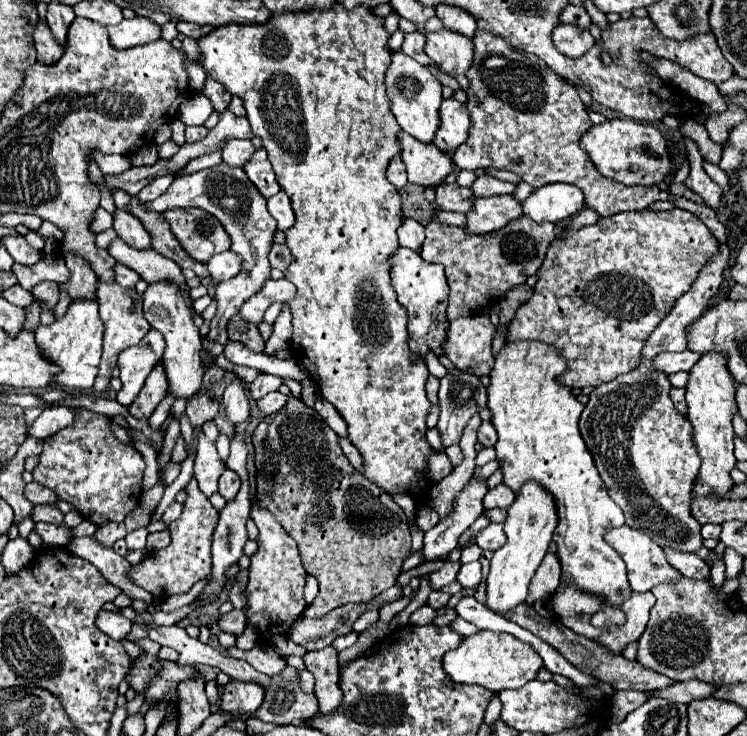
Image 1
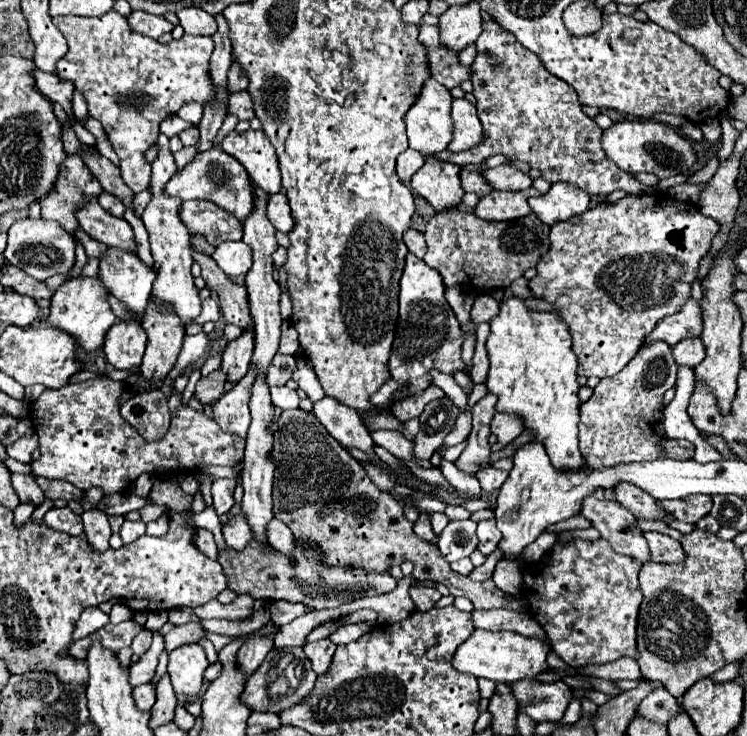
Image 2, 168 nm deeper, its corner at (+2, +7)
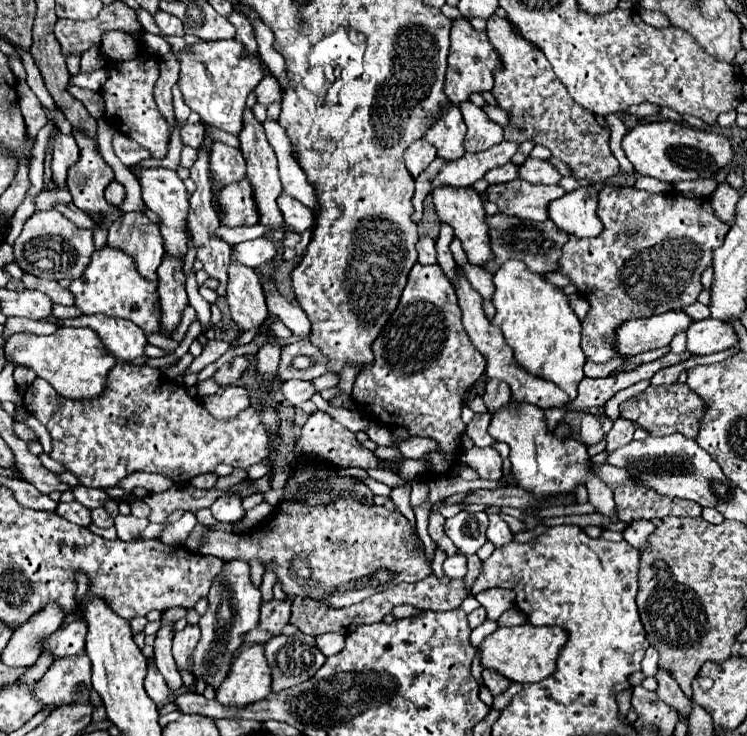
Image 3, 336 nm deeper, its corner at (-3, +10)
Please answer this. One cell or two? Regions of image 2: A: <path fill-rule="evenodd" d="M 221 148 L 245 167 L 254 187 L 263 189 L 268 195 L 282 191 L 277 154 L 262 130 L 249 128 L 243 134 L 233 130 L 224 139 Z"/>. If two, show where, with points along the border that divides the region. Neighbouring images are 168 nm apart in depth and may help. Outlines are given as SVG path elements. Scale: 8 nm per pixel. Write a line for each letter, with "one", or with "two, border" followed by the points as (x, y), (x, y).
A: one

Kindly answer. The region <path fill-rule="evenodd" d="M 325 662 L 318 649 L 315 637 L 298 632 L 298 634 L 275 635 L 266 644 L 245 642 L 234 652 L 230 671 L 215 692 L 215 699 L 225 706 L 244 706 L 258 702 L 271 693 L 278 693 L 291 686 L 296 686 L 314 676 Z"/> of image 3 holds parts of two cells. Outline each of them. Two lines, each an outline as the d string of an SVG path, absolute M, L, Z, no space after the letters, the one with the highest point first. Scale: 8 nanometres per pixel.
M300 632L291 636L275 635L266 642L265 655L271 668L271 693L305 682L325 662L315 637Z
M245 642L234 652L230 671L215 699L225 706L248 705L271 694L271 684L265 644Z

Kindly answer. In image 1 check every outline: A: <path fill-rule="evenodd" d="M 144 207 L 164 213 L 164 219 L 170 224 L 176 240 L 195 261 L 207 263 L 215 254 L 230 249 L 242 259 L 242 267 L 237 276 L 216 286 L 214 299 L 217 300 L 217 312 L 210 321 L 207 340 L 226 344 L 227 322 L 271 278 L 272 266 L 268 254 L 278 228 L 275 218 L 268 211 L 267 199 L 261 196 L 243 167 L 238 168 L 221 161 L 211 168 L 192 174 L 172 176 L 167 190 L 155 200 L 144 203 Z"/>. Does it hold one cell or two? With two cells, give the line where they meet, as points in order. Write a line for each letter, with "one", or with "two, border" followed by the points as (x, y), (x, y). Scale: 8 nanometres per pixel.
A: two, border (163, 212), (189, 206), (207, 211), (222, 225), (229, 236), (230, 248)

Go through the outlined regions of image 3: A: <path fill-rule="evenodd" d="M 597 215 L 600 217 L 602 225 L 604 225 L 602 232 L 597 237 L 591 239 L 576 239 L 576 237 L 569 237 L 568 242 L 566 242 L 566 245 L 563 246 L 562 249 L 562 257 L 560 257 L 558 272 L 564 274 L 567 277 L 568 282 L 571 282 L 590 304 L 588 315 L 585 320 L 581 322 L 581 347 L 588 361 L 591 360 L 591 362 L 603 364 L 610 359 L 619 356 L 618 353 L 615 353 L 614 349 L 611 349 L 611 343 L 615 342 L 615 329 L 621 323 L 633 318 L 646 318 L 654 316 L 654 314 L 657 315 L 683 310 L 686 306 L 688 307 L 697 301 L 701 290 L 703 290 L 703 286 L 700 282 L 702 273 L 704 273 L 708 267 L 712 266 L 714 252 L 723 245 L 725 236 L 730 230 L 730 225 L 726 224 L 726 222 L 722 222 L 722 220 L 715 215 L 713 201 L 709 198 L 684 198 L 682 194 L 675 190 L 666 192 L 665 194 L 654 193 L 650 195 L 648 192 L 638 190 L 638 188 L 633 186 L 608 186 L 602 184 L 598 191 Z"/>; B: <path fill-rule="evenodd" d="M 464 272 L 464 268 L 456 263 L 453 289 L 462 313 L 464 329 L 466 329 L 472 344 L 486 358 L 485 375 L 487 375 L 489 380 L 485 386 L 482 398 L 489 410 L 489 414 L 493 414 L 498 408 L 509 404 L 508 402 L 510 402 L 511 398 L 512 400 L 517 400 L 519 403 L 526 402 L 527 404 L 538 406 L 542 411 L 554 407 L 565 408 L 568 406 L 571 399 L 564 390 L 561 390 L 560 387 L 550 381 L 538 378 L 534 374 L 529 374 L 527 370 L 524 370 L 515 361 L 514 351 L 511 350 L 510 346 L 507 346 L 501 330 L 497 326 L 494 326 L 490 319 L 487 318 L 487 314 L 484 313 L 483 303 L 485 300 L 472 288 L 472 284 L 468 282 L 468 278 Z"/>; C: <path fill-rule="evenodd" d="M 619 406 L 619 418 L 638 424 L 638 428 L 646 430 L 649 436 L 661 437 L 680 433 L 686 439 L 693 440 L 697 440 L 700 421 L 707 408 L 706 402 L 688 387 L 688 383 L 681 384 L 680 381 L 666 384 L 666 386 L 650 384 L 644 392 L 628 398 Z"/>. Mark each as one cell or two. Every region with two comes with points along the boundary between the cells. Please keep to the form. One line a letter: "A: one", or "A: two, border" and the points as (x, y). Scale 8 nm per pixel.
A: one
B: two, border (489, 379), (494, 378), (504, 381), (510, 388), (511, 397)
C: one

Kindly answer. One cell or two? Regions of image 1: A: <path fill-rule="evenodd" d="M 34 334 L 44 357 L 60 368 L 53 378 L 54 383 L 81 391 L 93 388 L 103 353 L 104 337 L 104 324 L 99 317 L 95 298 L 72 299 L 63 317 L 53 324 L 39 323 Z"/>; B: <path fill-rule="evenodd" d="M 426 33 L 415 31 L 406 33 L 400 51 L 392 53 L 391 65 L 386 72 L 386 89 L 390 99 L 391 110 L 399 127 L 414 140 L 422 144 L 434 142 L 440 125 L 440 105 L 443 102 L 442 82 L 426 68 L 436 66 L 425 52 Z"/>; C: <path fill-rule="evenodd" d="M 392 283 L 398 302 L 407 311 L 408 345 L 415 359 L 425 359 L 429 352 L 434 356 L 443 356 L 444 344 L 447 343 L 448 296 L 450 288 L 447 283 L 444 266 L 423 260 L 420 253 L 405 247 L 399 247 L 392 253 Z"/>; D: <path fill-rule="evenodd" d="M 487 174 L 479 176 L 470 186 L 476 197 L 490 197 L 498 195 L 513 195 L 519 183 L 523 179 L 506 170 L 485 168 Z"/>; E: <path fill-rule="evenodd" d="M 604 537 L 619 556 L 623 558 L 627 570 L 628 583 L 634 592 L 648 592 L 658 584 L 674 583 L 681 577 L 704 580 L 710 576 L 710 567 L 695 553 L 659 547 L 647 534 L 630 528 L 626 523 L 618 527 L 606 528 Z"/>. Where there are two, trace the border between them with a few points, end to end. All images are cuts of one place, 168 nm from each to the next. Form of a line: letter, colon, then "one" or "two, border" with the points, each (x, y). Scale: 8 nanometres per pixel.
A: one
B: two, border (400, 51), (402, 50), (425, 67)
C: one
D: two, border (487, 174), (502, 179), (517, 185)
E: two, border (663, 547), (662, 551), (666, 560), (682, 576)

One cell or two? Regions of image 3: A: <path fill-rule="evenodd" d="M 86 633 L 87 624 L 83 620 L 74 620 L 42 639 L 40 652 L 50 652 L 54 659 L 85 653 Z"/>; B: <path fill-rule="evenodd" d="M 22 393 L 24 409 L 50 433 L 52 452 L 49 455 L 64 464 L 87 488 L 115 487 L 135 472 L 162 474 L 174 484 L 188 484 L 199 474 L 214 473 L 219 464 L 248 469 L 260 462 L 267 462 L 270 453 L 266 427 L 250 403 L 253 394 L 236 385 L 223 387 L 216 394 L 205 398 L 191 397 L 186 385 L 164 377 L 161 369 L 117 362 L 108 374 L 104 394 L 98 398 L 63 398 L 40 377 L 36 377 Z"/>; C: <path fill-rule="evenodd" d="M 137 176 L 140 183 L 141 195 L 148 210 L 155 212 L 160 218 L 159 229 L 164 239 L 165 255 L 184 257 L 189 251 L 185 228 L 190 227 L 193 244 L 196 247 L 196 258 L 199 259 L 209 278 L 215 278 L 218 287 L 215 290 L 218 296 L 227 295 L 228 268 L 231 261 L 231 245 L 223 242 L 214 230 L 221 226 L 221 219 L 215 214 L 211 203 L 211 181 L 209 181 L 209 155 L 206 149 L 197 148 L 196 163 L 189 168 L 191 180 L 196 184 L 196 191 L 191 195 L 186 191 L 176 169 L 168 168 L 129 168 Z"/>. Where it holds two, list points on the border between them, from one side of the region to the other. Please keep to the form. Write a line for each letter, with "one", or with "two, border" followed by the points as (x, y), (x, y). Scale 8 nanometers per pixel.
A: one
B: two, border (200, 398), (200, 402), (215, 417), (222, 419), (229, 419), (250, 405)
C: two, border (189, 195), (188, 210), (187, 225)

